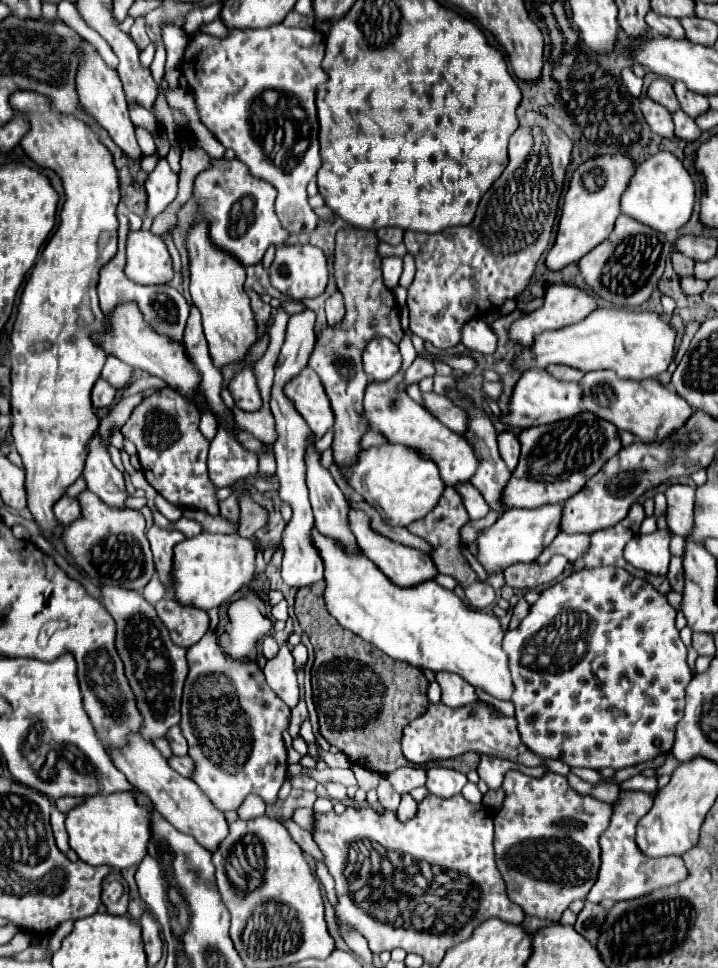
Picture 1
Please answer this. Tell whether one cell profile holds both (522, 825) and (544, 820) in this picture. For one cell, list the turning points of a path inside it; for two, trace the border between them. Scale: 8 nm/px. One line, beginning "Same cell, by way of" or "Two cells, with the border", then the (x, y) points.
Same cell, by way of (521, 827)

